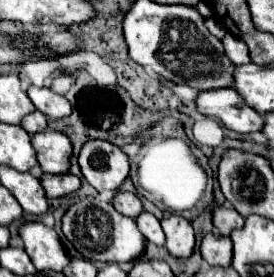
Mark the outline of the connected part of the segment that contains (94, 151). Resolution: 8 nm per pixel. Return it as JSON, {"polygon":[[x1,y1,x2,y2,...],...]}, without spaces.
{"polygon":[[93,139,85,143,85,147,81,147,77,161,85,181,97,191,117,191,129,175,127,155,113,143]]}

